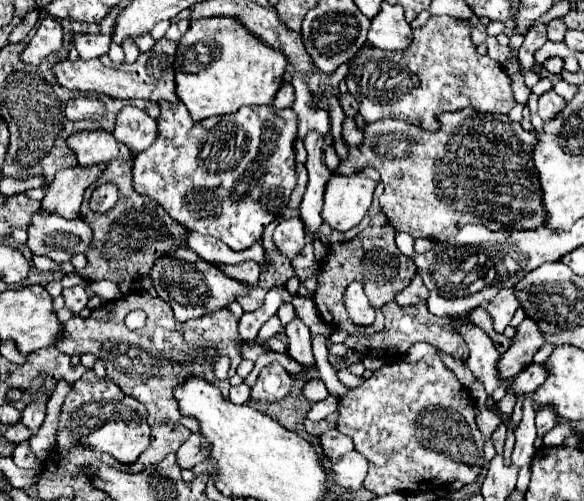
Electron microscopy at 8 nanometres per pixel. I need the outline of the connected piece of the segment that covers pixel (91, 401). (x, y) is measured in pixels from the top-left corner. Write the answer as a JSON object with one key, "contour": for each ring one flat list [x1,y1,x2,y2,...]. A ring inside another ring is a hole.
{"contour":[[88,370,72,384,72,390,64,398,56,430,56,446,88,446,96,452,114,456,122,464,134,464,150,444,150,426,146,418,144,404,124,394,110,378,100,378]]}

